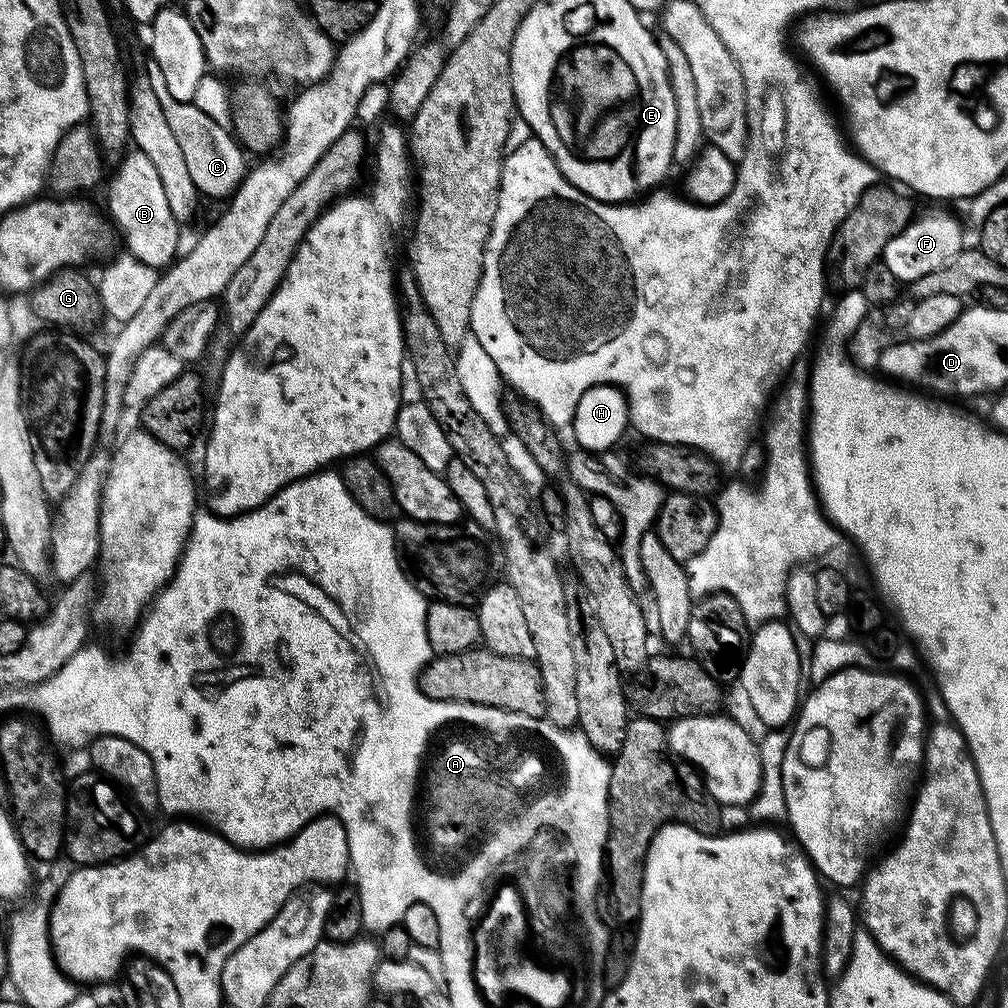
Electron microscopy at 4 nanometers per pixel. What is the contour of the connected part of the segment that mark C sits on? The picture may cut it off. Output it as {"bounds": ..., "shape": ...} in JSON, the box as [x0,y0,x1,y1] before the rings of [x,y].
{"bounds":[144,58,248,199],"shape":[[[150,58],[145,61],[145,64],[144,75],[150,82],[151,90],[158,99],[162,114],[165,115],[174,138],[178,141],[178,146],[186,161],[186,168],[197,191],[203,197],[204,195],[212,198],[224,197],[224,199],[231,197],[247,176],[248,161],[246,162],[244,158],[246,157],[245,151],[225,125],[216,123],[194,103],[178,102],[176,98],[171,97],[162,70],[158,68],[158,62]]]}

